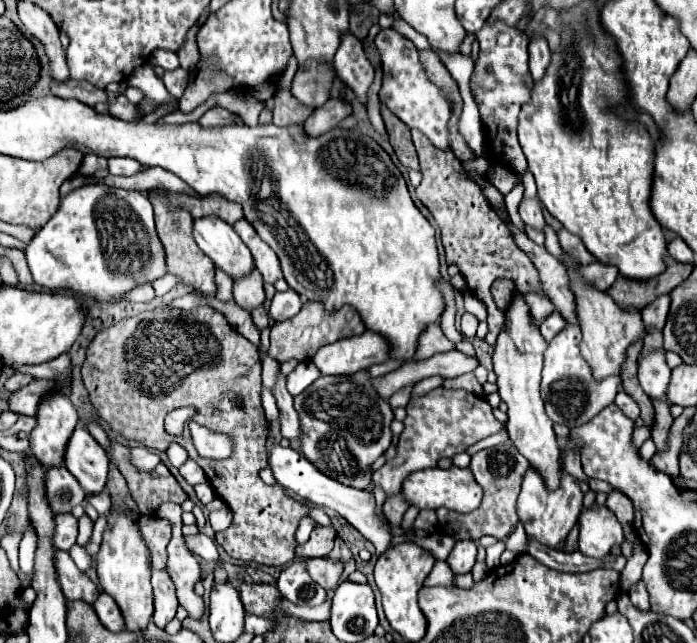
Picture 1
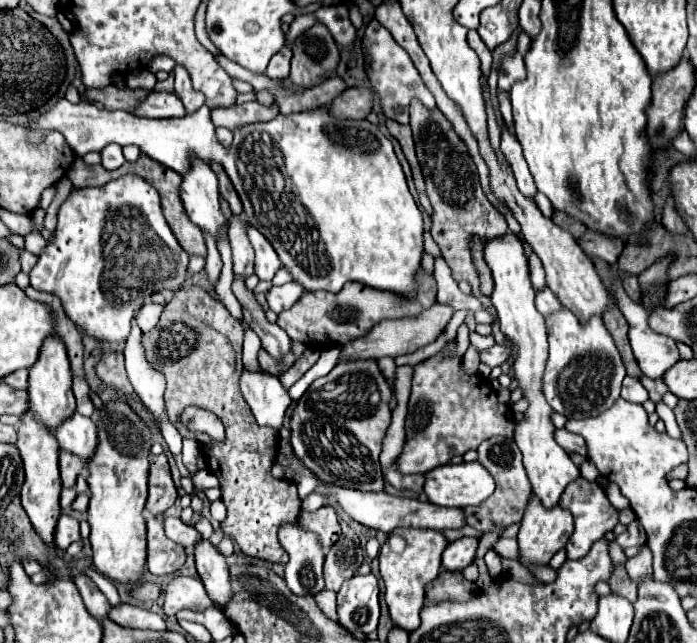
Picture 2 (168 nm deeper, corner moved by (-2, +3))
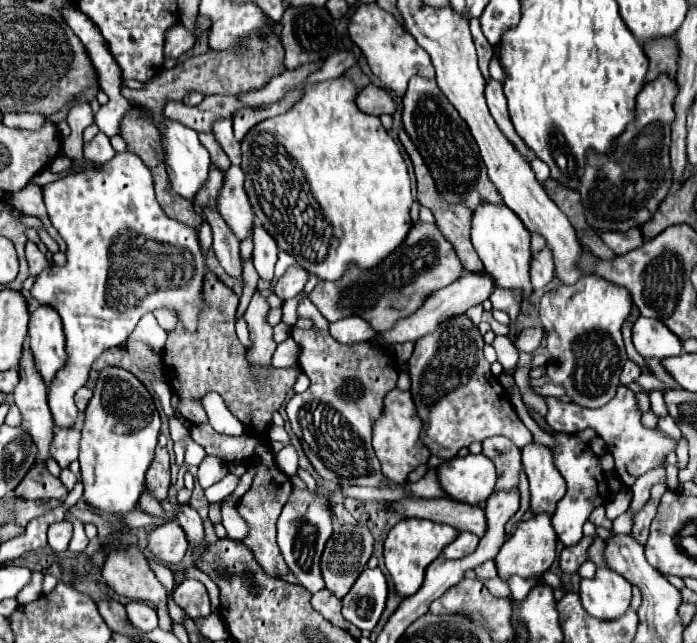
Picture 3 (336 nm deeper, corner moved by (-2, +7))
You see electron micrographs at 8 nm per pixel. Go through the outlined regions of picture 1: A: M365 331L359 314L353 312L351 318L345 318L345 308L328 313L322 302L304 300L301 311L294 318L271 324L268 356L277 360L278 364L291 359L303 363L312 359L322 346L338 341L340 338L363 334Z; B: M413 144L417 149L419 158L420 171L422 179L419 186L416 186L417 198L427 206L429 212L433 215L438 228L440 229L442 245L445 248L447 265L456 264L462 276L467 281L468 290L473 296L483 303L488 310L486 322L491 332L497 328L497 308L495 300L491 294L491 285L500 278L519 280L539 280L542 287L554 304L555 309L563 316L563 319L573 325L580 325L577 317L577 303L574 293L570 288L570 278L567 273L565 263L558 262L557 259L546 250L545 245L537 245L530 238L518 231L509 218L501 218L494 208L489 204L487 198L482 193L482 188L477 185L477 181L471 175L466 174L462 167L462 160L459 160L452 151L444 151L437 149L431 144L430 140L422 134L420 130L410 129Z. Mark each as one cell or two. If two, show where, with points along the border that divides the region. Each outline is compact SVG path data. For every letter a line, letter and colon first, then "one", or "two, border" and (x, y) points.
A: one
B: two, border (504, 219), (514, 238), (514, 242), (529, 258), (539, 276)

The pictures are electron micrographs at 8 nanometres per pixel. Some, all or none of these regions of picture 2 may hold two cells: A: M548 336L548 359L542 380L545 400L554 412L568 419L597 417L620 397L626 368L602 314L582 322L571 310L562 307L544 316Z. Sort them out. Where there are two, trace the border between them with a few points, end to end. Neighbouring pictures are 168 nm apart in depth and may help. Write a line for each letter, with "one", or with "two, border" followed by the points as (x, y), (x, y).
A: one

